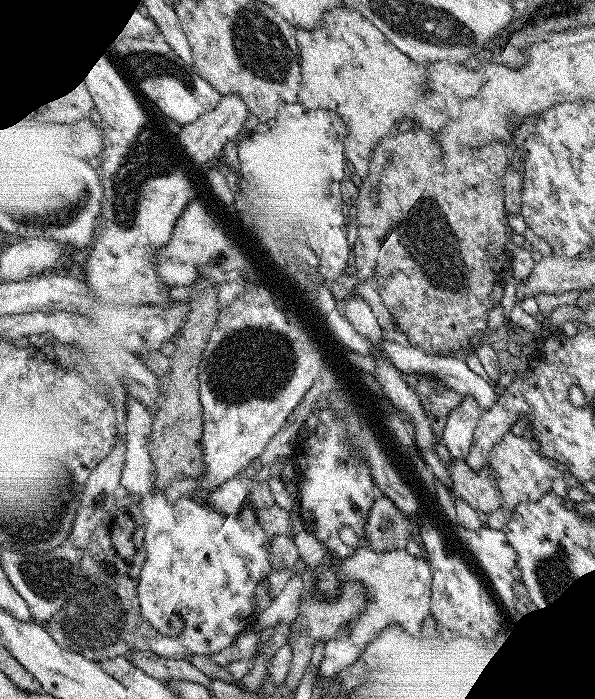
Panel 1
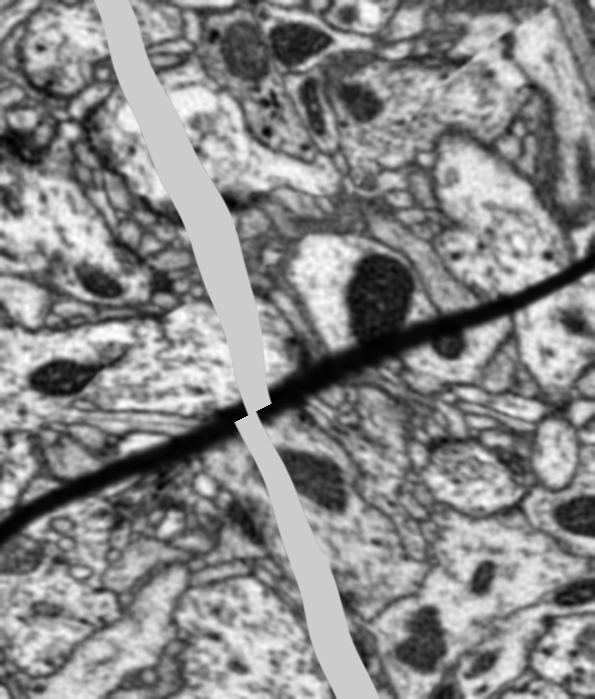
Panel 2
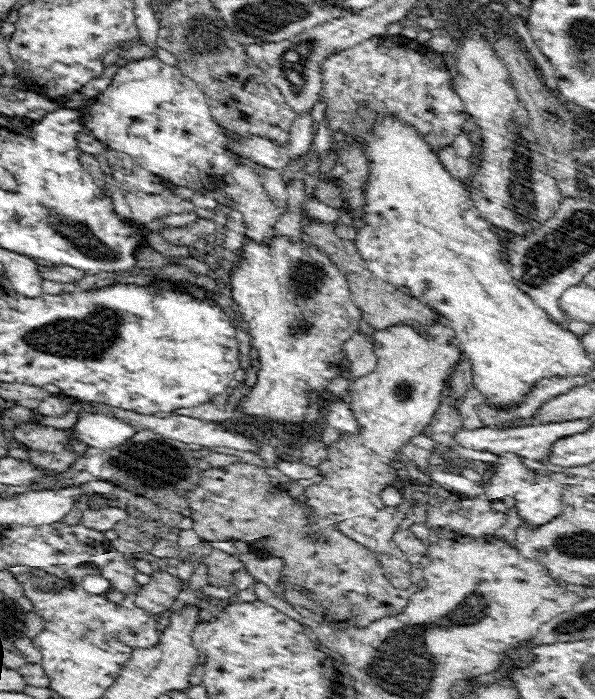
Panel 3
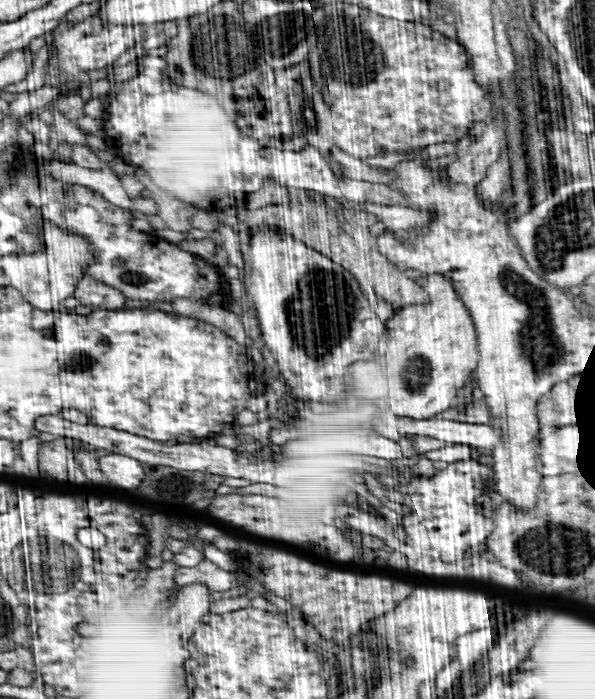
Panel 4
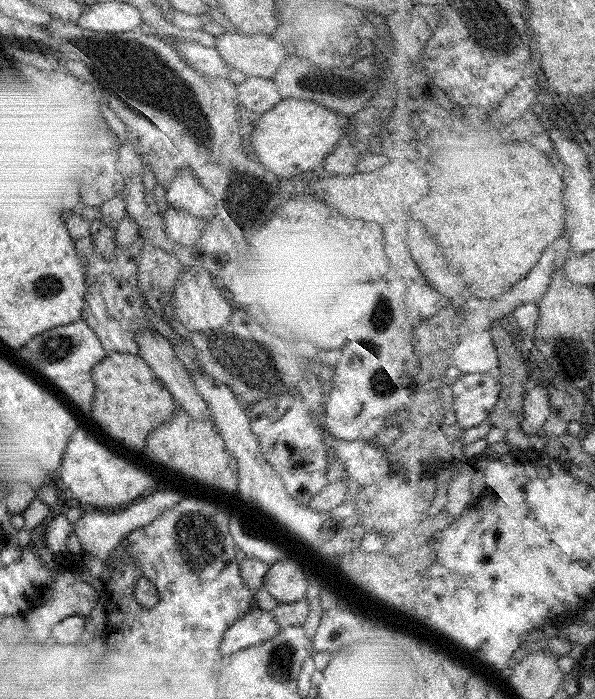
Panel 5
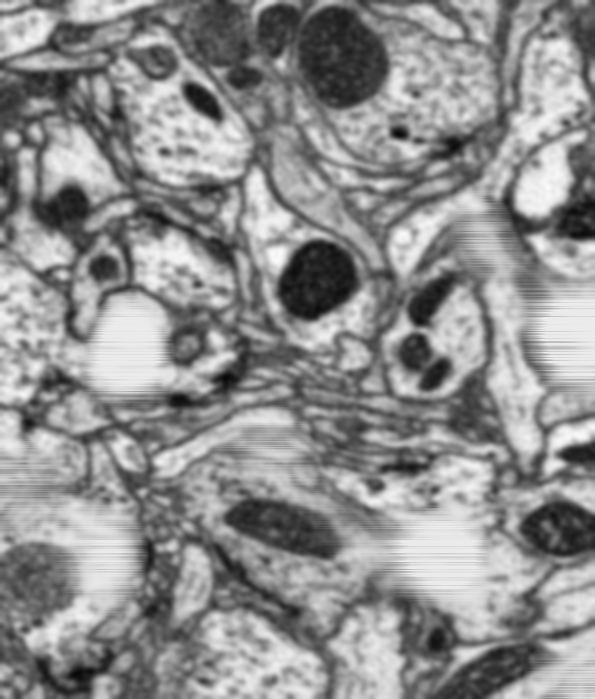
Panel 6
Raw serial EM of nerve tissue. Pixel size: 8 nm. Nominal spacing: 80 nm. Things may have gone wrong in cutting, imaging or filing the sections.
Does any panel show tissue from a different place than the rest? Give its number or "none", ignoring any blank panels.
5

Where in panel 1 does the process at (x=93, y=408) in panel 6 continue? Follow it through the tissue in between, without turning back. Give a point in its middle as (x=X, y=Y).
(x=478, y=488)

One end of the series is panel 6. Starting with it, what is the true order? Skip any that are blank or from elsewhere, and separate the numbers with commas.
6, 1, 4, 2, 3

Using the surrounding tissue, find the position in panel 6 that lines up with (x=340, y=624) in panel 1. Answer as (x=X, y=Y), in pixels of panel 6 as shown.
(x=54, y=173)

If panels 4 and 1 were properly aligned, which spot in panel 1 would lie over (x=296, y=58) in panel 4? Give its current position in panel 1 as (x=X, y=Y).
(x=58, y=551)

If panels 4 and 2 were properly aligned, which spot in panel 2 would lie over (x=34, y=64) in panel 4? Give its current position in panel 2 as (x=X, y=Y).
(x=22, y=50)

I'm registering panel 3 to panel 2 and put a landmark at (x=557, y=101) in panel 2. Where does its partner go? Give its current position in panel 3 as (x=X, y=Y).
(x=496, y=127)

